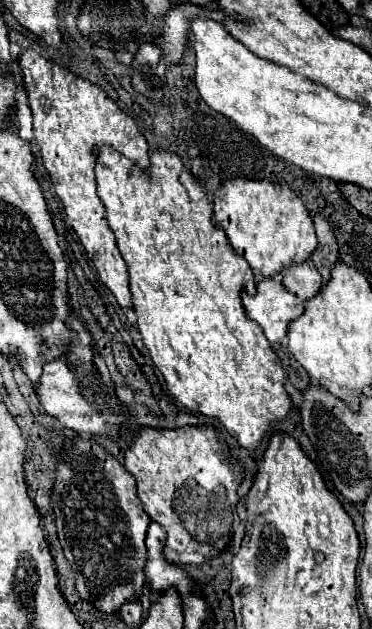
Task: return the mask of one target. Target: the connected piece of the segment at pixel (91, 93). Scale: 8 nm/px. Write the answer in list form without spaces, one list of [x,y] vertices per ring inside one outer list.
[[[25,50],[19,58],[23,72],[25,90],[29,96],[29,108],[33,112],[33,132],[39,144],[43,166],[49,172],[51,184],[63,202],[69,224],[79,236],[93,260],[99,278],[113,292],[117,304],[127,314],[133,310],[129,292],[127,264],[115,246],[115,236],[105,220],[105,206],[97,196],[95,184],[95,162],[101,146],[111,146],[125,158],[133,160],[139,168],[149,166],[149,146],[139,132],[133,118],[129,118],[105,92],[103,88],[83,80],[69,70],[55,70],[53,62],[41,58],[35,50]]]

